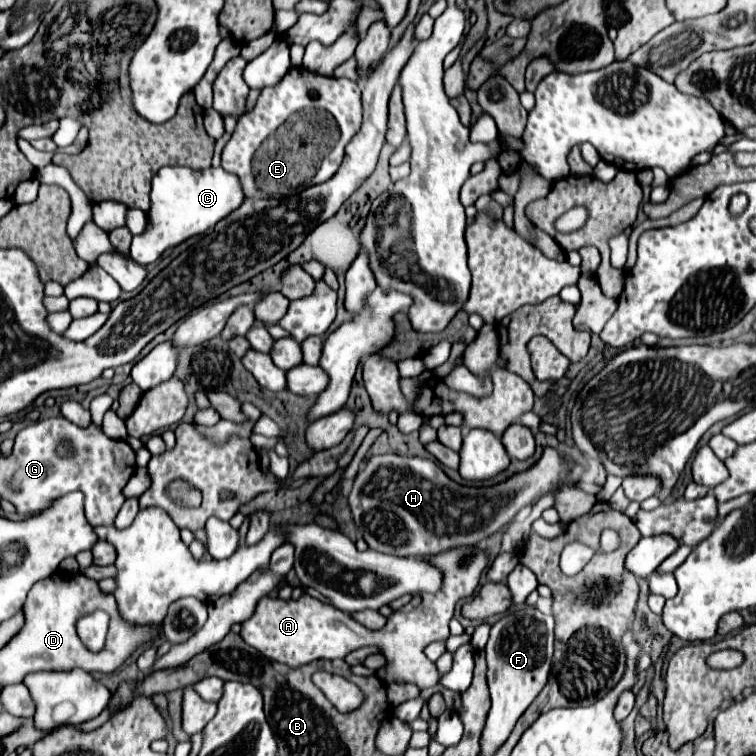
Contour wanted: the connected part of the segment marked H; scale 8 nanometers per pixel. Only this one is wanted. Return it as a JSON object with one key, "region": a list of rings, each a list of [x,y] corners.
{"region":[[[546,447],[542,459],[530,471],[514,475],[502,485],[464,487],[448,479],[432,459],[392,453],[376,455],[358,471],[348,495],[348,505],[356,527],[362,527],[364,541],[372,551],[400,557],[436,555],[450,547],[476,545],[504,529],[522,507],[540,495],[540,491],[556,489],[554,483],[558,483],[562,469],[568,469],[568,461],[562,459],[556,449]]]}

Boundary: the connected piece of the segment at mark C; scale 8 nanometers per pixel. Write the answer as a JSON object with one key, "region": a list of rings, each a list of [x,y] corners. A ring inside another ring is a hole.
{"region":[[[162,167],[152,179],[152,207],[148,211],[150,225],[142,235],[132,239],[130,251],[134,261],[140,265],[154,263],[166,249],[172,249],[194,235],[206,233],[218,221],[236,211],[244,199],[240,179],[222,167],[208,167],[202,171],[188,167]]]}

